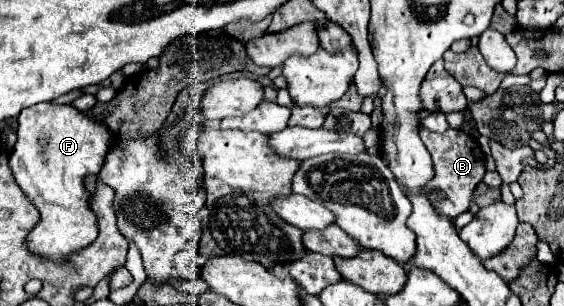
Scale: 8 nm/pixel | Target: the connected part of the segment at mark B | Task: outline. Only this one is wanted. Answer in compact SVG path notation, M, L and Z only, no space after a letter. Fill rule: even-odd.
M419 128L419 136L423 138L423 144L427 146L433 158L433 168L435 168L435 176L423 186L423 194L431 200L433 208L441 216L455 218L467 212L471 194L485 174L485 162L483 162L483 152L479 148L479 142L475 140L475 136L455 128L447 128L447 132L443 134L431 132L427 128Z

